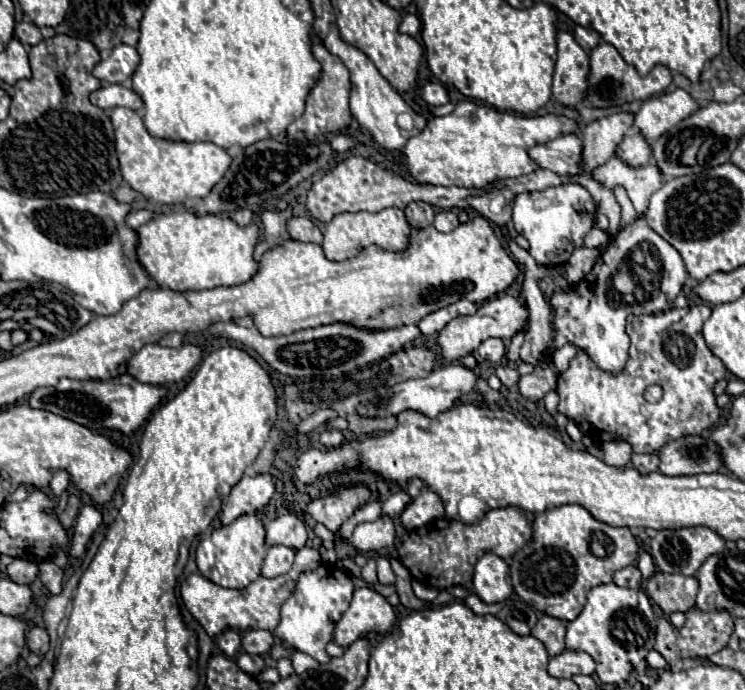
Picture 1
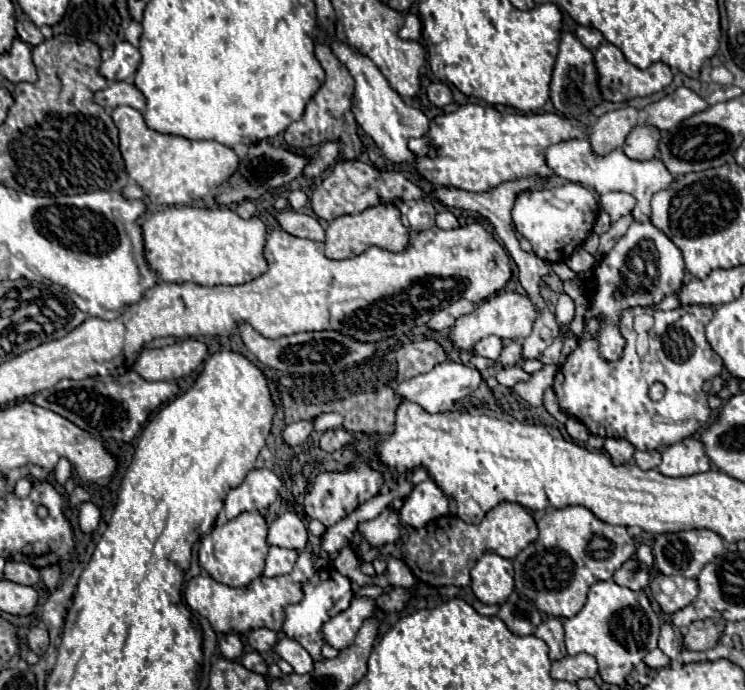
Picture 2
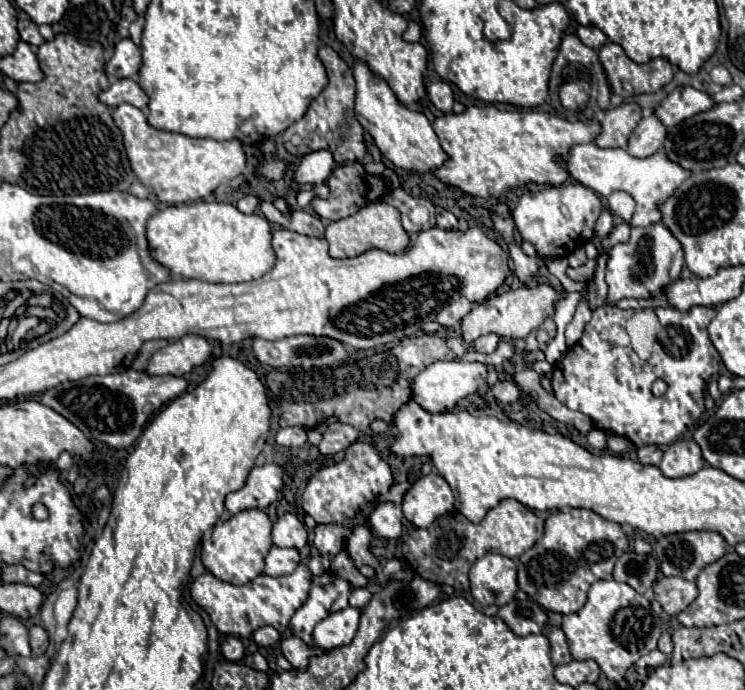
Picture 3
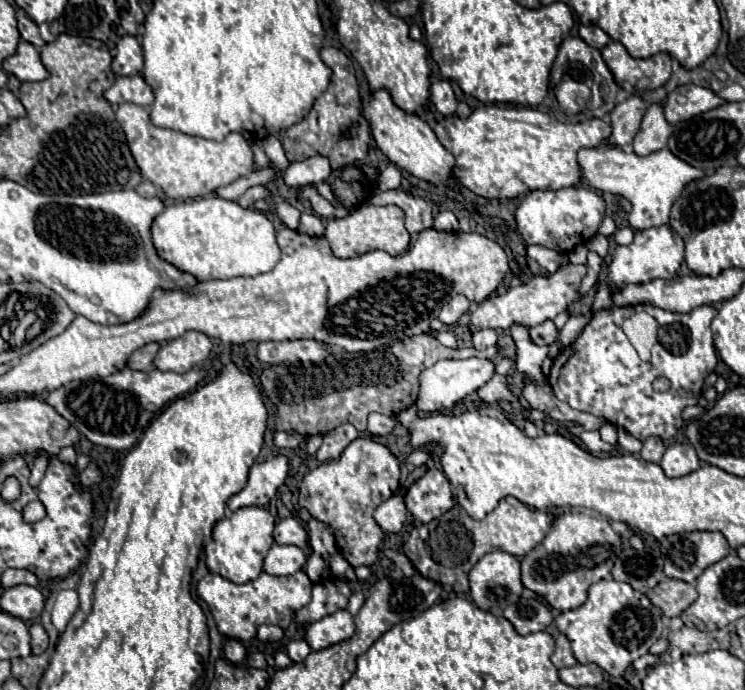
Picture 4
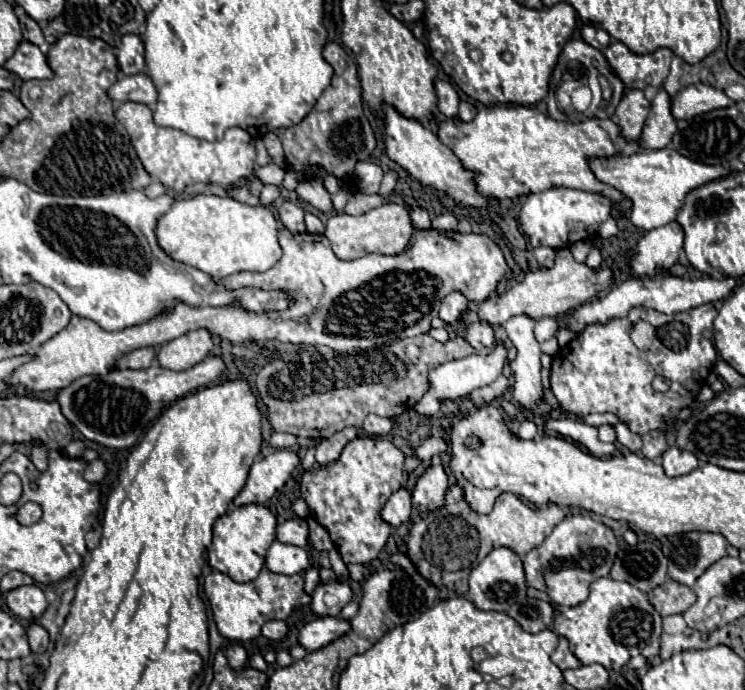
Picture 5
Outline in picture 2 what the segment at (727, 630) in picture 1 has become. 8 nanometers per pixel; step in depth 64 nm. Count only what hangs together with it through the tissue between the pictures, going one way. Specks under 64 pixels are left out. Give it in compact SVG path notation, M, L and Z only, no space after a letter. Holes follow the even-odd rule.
M700 620L700 622L692 622L686 632L684 632L684 646L690 650L708 650L712 648L720 634L722 634L722 620Z

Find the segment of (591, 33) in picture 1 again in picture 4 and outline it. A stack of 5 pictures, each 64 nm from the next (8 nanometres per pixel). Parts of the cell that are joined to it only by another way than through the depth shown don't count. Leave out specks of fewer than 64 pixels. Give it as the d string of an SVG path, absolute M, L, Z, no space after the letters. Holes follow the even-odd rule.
M580 26L580 38L598 50L602 50L610 42L610 36L598 26Z

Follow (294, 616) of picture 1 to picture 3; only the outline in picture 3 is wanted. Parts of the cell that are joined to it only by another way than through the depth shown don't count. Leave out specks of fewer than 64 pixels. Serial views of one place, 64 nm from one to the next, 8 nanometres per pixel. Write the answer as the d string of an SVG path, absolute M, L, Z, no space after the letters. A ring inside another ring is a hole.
M326 572L318 578L312 578L312 590L308 594L308 600L294 612L290 620L294 636L302 638L306 644L312 646L314 626L324 620L330 612L346 608L350 592L350 584L338 578L334 572Z

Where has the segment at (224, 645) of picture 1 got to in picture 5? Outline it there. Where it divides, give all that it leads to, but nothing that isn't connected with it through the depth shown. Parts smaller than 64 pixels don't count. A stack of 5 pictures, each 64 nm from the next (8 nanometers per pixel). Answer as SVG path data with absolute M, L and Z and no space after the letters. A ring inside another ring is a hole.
M228 644L226 646L226 658L232 670L242 670L246 666L246 650L240 644Z

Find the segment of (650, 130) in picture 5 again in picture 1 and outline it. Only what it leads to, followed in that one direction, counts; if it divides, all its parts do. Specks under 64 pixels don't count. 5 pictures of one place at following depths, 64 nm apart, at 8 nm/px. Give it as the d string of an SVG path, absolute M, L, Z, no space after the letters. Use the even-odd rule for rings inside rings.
M632 130L630 134L624 136L616 154L630 166L646 166L652 160L650 142L644 136L640 136L640 132L636 132L636 130Z

